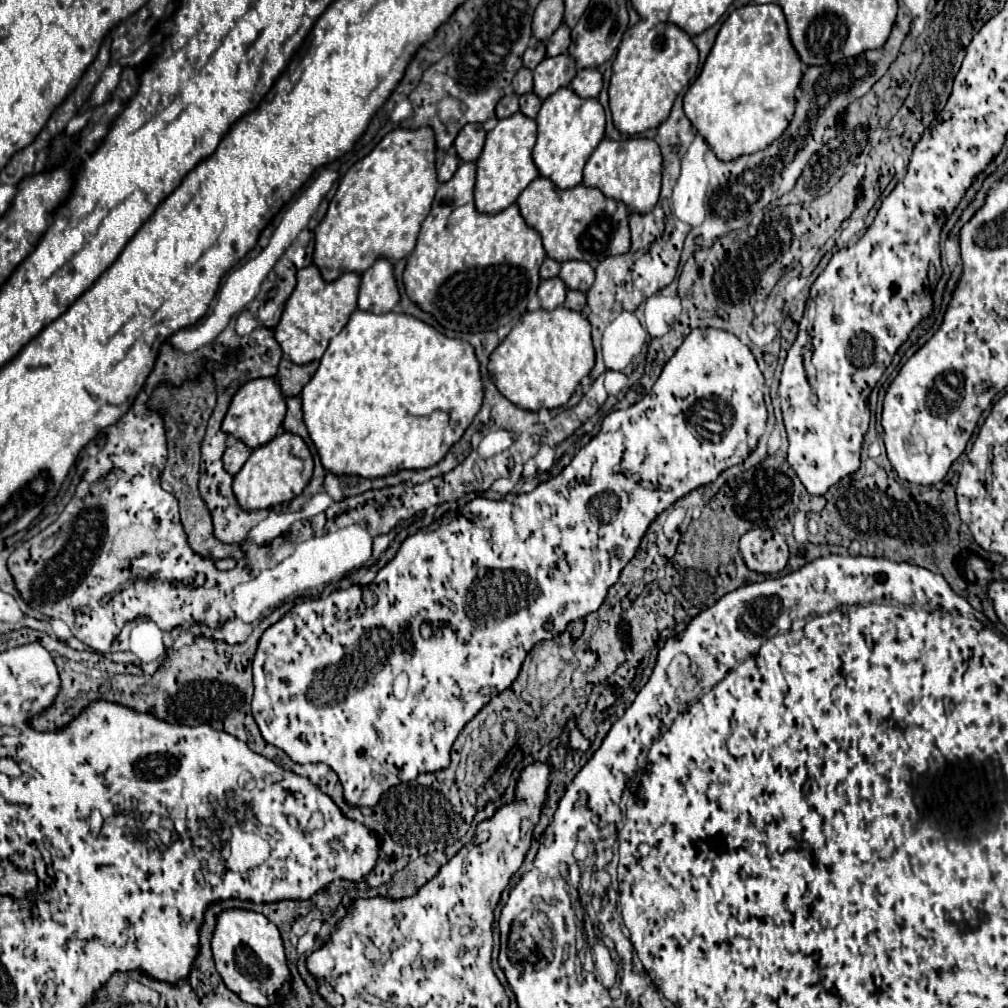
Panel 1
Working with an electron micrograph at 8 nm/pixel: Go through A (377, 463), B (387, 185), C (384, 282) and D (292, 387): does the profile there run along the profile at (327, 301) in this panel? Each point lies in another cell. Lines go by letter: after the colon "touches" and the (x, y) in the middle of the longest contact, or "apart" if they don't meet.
A: touches (337, 333)
B: touches (337, 277)
C: touches (358, 291)
D: touches (296, 362)

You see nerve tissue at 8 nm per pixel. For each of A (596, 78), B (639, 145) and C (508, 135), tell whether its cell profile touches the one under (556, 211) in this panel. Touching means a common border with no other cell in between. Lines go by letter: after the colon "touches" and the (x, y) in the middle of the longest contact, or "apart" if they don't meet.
A: apart
B: touches (608, 196)
C: touches (525, 188)

